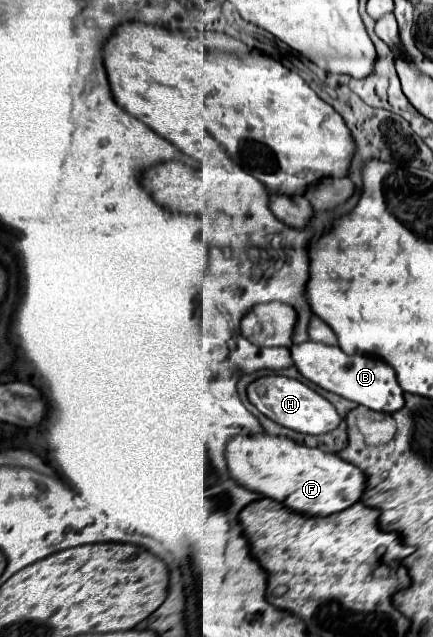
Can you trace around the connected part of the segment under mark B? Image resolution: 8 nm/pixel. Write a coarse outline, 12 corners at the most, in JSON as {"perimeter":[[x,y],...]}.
{"perimeter":[[305,341],[291,347],[311,383],[373,411],[405,405],[395,369]]}

